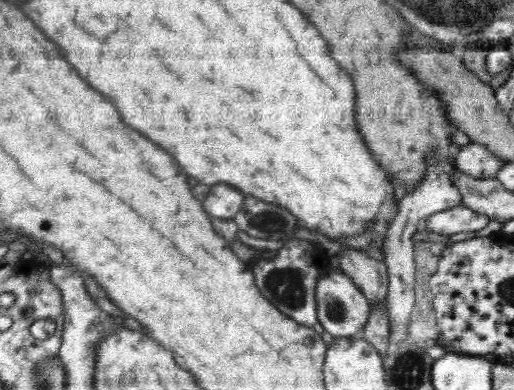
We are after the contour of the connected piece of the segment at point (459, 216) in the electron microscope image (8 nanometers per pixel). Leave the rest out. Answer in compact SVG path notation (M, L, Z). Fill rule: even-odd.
M462 205L431 215L425 223L425 229L435 231L439 235L453 235L462 231L479 231L487 225L489 225L489 216Z

